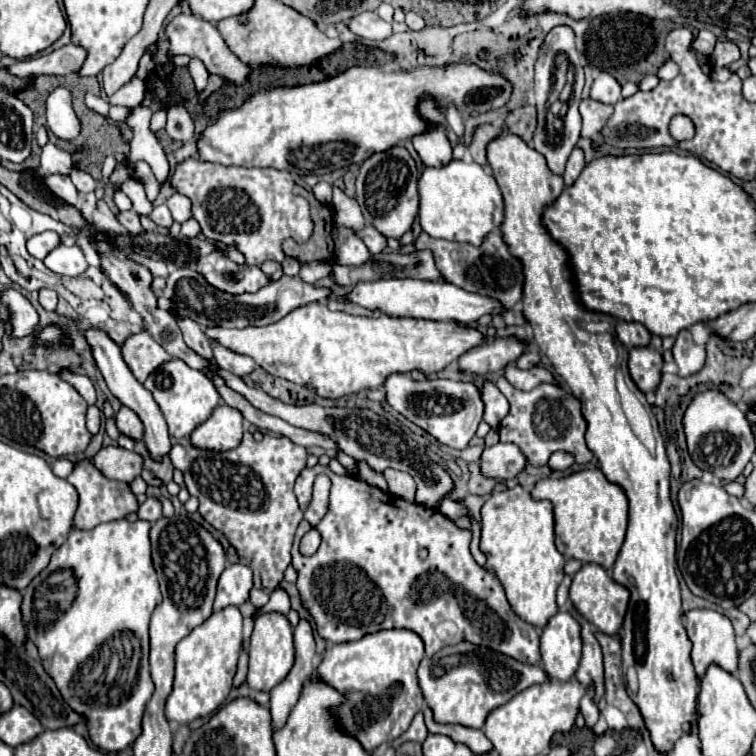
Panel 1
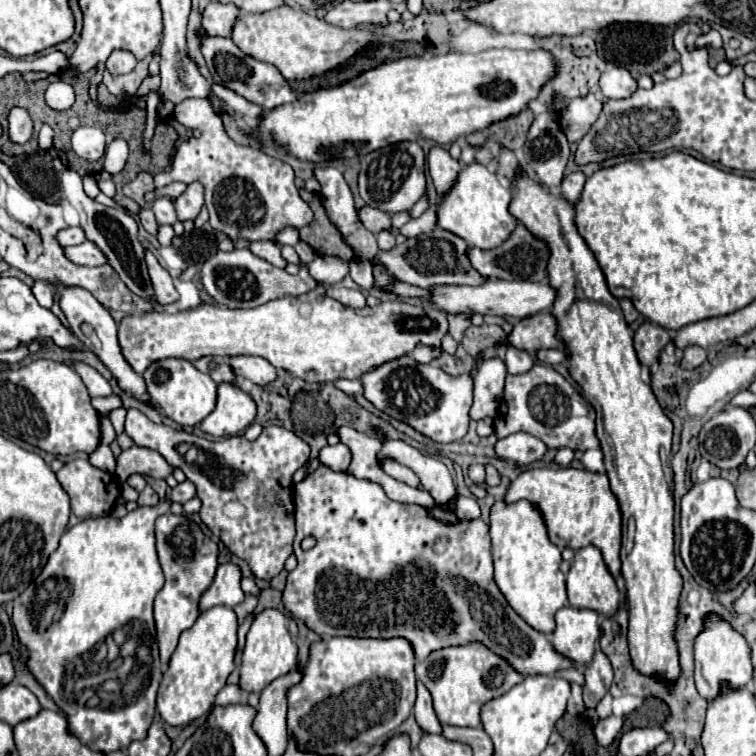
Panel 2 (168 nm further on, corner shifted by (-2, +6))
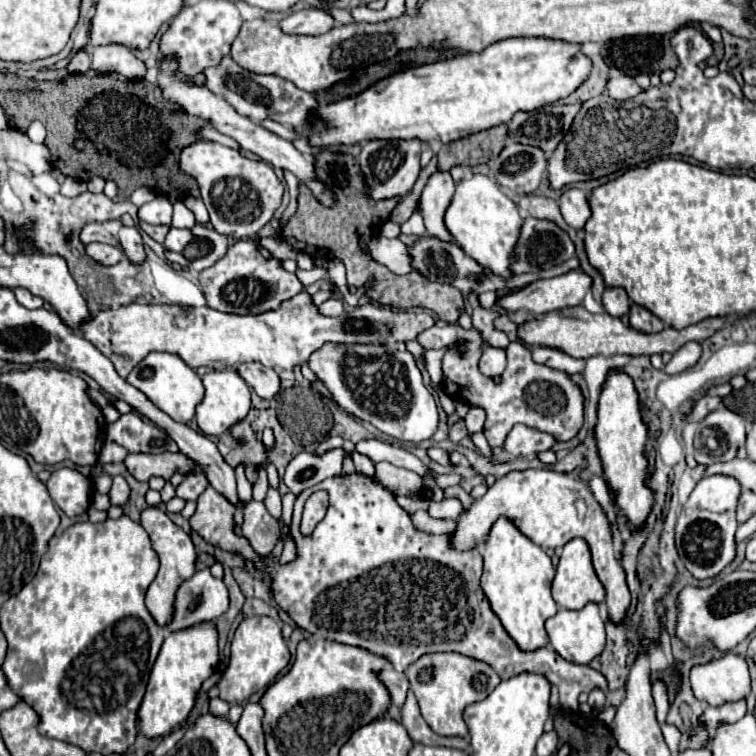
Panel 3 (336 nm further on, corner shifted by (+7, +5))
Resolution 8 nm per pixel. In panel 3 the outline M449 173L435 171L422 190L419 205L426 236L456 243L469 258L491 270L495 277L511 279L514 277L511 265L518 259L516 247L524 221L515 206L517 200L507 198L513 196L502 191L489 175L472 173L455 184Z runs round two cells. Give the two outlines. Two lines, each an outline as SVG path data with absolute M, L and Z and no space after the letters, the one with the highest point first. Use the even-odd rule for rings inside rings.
M435 171L429 177L425 189L422 190L419 205L426 236L438 238L442 242L456 243L444 221L456 189L456 184L449 173Z
M472 173L456 184L453 199L444 216L447 230L463 252L480 266L491 270L495 277L504 280L514 277L511 265L518 259L516 247L524 221L515 206L517 200L507 196L513 197L502 191L491 176Z

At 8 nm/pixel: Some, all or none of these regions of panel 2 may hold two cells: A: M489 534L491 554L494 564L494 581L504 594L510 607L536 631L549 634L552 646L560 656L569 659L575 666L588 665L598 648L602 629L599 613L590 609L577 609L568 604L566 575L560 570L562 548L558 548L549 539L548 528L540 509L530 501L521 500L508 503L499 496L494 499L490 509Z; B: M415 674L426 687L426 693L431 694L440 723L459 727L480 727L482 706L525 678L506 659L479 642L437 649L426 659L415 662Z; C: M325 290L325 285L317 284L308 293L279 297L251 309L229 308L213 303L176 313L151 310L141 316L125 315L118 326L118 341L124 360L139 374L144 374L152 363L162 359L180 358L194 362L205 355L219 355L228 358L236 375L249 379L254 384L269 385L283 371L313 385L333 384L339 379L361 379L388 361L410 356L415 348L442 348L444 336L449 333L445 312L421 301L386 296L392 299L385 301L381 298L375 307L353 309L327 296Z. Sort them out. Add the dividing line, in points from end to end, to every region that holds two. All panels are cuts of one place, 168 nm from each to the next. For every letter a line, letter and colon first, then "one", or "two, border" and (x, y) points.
A: two, border (568, 605), (562, 606), (555, 613), (554, 627), (550, 634)
B: one
C: two, border (226, 357), (236, 354), (261, 356), (279, 371)

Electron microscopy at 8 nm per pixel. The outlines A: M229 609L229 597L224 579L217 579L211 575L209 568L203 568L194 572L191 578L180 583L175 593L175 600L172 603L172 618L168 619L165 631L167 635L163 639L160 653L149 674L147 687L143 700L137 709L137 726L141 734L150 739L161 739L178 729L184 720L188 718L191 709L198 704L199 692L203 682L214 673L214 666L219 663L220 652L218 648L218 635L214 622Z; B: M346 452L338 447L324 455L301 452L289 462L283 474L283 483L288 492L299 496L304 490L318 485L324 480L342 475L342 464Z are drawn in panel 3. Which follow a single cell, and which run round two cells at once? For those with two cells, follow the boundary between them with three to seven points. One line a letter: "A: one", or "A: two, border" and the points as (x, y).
A: two, border (211, 623), (206, 621), (167, 634)
B: one

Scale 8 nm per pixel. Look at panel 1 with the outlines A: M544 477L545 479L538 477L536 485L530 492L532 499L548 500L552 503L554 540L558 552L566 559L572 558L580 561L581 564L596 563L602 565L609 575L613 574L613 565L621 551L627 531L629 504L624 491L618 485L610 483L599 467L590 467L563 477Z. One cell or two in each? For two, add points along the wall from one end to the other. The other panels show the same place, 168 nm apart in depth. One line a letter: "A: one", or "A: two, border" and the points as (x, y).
A: one

